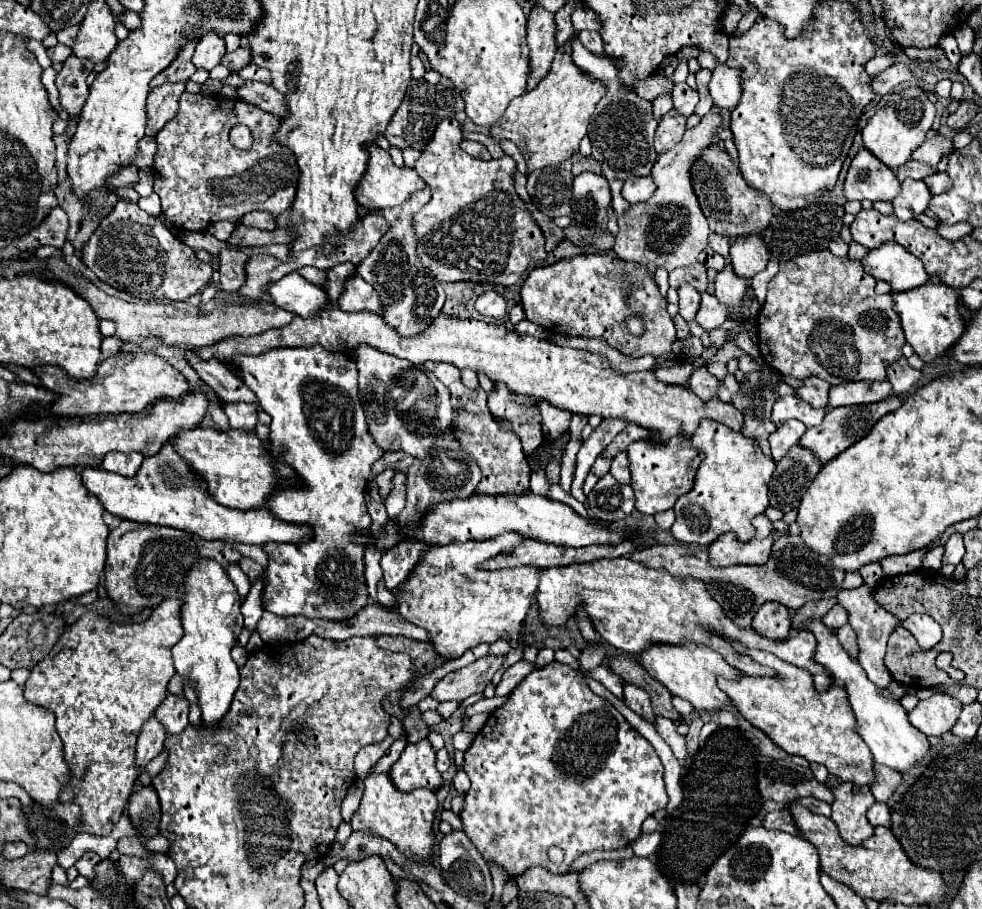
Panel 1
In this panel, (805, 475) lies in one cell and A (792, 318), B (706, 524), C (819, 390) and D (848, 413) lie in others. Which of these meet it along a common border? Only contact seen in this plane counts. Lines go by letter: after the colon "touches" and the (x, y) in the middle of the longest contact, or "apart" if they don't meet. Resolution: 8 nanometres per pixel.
A: apart
B: touches (768, 483)
C: apart
D: touches (812, 450)

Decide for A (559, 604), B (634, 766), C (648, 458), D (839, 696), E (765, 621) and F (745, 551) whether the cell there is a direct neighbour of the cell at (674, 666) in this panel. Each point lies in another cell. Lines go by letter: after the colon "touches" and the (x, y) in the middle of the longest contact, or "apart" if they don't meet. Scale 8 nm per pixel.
A: touches (697, 645)
B: apart
C: apart
D: touches (724, 691)
E: apart
F: apart

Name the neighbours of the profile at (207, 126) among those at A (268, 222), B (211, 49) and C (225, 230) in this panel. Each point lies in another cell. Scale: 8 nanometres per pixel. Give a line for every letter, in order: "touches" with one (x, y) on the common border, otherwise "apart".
A: touches (257, 210)
B: apart
C: touches (220, 220)

